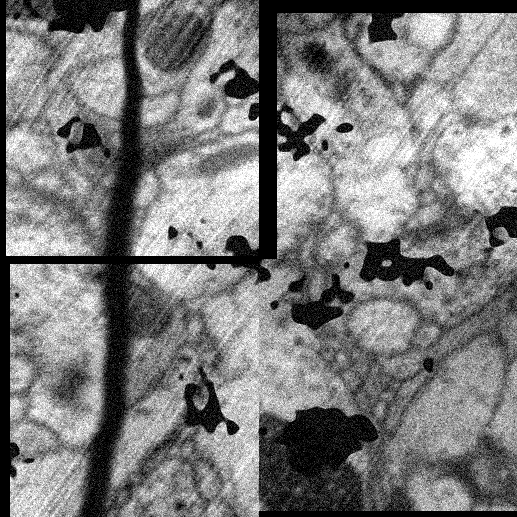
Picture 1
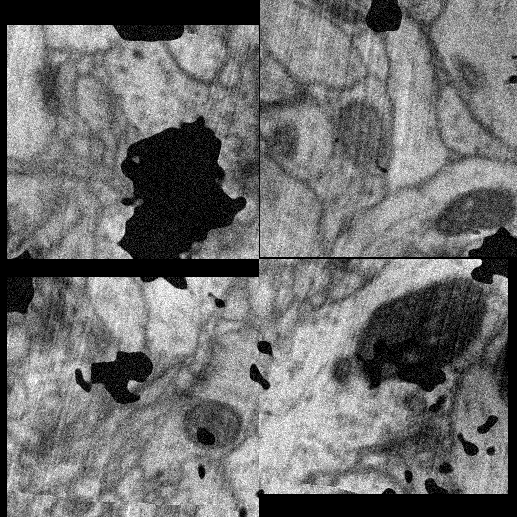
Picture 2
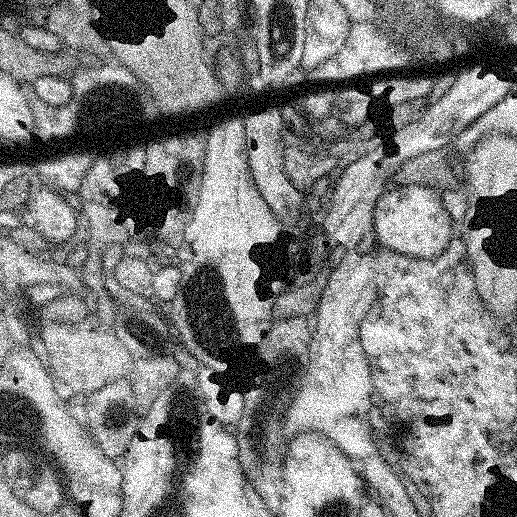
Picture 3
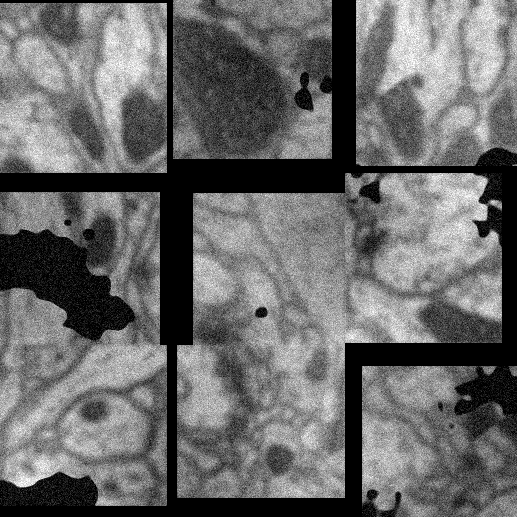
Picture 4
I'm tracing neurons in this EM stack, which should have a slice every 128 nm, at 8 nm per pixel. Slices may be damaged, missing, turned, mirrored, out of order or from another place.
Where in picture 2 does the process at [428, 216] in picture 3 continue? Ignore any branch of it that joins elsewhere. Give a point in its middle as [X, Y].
[202, 51]

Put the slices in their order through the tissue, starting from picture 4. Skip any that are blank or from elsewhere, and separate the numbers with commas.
4, 3, 1, 2

